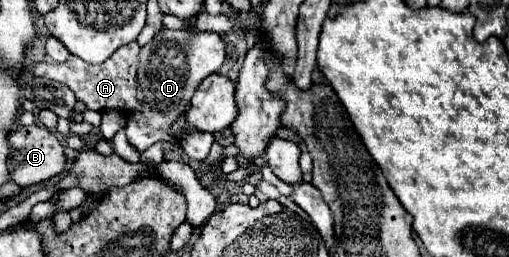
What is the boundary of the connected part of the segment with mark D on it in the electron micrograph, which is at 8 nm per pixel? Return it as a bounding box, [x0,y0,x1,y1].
[125,29,225,151]

